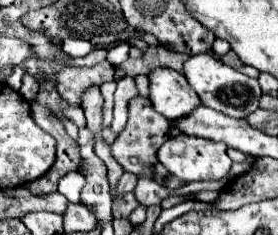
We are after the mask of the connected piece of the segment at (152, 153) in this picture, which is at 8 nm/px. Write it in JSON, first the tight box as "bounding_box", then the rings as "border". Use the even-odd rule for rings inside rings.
{"bounding_box":[111,97,171,175],"border":[[[135,97],[129,101],[129,119],[125,129],[117,135],[117,139],[111,145],[113,157],[117,159],[117,163],[129,171],[139,175],[151,175],[151,165],[157,163],[157,151],[159,147],[169,139],[169,131],[171,131],[171,121],[167,117],[161,117],[161,113],[157,113],[151,105],[151,101],[147,97]]]}

